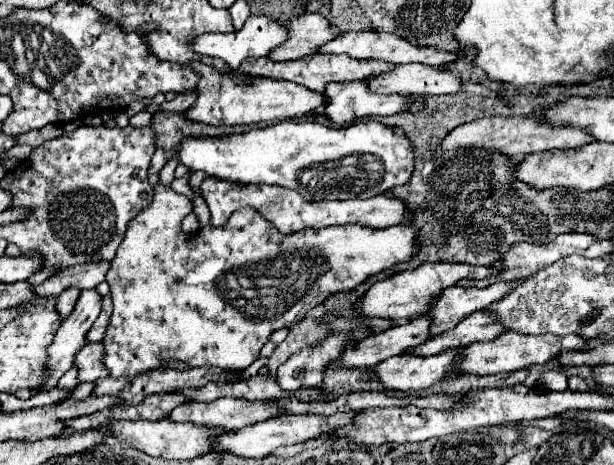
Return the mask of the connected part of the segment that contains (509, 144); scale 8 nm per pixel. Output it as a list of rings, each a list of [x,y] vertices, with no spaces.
[[[491,117],[491,119],[477,119],[477,121],[455,127],[441,141],[441,149],[455,151],[455,149],[477,147],[477,149],[485,149],[489,153],[501,153],[509,159],[523,159],[523,155],[529,155],[529,153],[545,153],[545,151],[555,151],[555,149],[561,149],[561,151],[579,149],[591,141],[593,141],[593,137],[583,133],[581,129],[573,129],[573,127],[553,129],[553,127],[537,121],[535,117]]]

